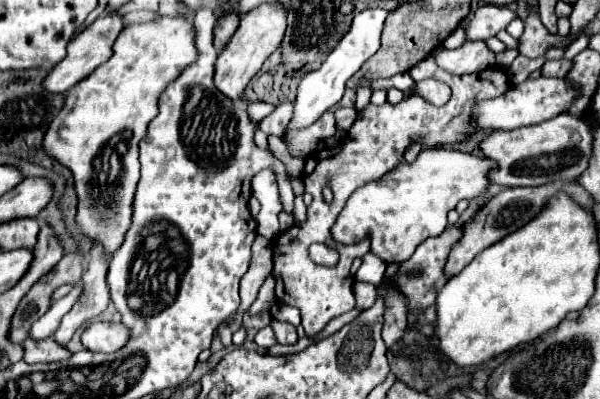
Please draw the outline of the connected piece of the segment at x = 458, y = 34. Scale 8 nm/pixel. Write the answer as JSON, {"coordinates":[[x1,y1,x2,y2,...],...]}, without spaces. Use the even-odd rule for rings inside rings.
{"coordinates":[[459,26,447,39,443,42,443,45,447,49,455,49,464,44,467,40,466,33,464,29]]}

